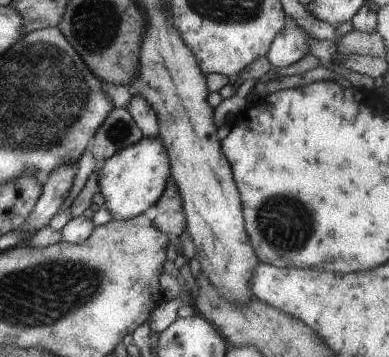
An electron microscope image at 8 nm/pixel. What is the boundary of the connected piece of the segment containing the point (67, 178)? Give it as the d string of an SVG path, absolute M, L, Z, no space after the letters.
M78 162L60 165L50 172L43 182L43 191L36 206L26 222L22 223L18 229L36 232L48 225L62 208L64 200L68 198L76 172L78 172Z

